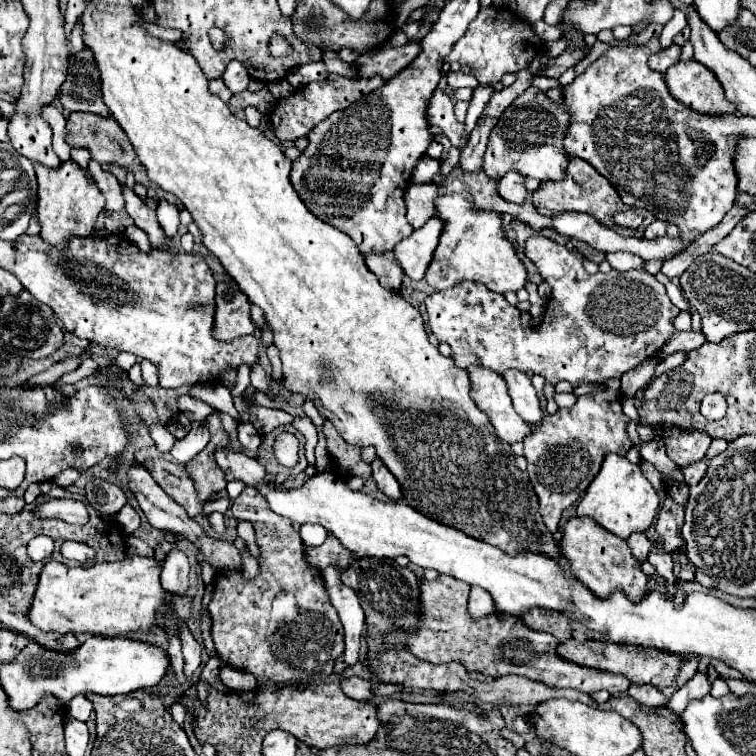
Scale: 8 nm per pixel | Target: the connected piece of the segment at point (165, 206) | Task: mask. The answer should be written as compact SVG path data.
M159 201L157 207L157 219L165 231L167 237L175 237L177 235L177 227L179 227L179 209L167 201Z

